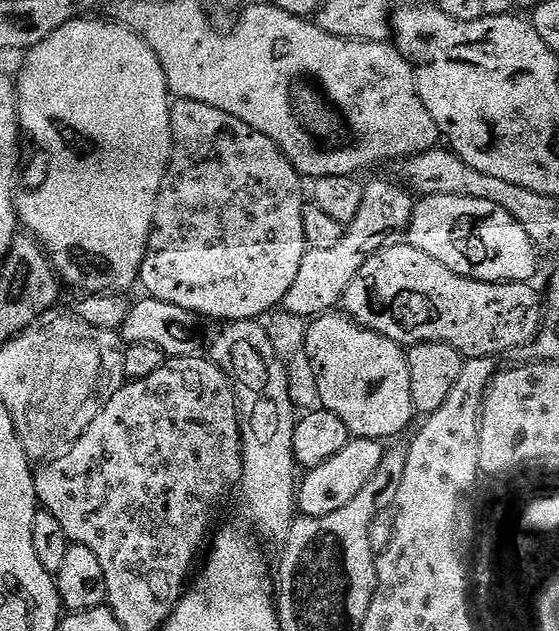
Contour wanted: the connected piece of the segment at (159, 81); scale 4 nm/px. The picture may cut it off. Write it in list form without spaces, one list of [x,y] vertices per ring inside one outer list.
[[[84,16],[81,18],[74,18],[72,22],[67,22],[61,28],[57,28],[57,32],[53,32],[53,36],[49,36],[45,40],[41,40],[41,44],[37,44],[33,49],[26,51],[23,62],[23,67],[19,70],[19,78],[17,74],[17,93],[19,96],[19,128],[24,135],[27,134],[33,141],[39,145],[41,153],[47,157],[47,175],[43,178],[43,183],[36,188],[32,194],[20,193],[17,198],[17,218],[20,223],[23,222],[28,231],[34,237],[39,239],[44,250],[47,251],[47,257],[51,259],[51,265],[55,268],[55,273],[59,275],[64,283],[67,282],[75,292],[82,292],[84,294],[123,294],[131,285],[136,285],[139,282],[139,269],[143,263],[143,251],[147,248],[147,241],[151,235],[151,225],[153,224],[153,216],[155,215],[155,205],[157,204],[157,196],[161,188],[161,180],[167,171],[167,161],[171,159],[171,108],[173,105],[173,95],[167,88],[167,81],[165,80],[165,72],[161,68],[161,60],[157,60],[157,56],[153,52],[153,48],[149,48],[149,44],[145,44],[145,40],[141,40],[141,36],[137,36],[129,28],[120,26],[118,21],[111,20],[111,22],[98,22],[95,16]]]

